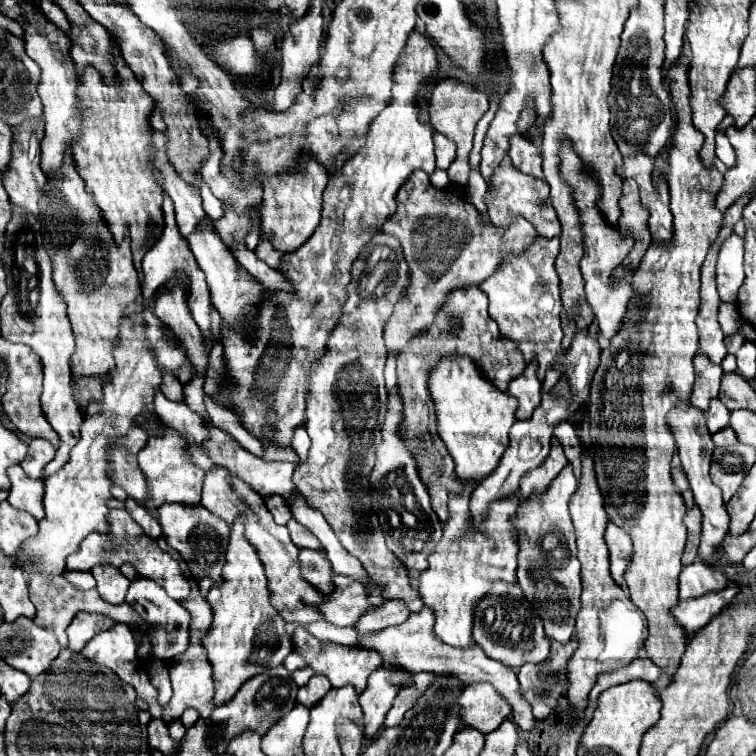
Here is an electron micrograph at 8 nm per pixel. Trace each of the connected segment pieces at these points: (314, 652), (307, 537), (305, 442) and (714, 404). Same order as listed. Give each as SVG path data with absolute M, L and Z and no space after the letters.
M299 628L295 630L295 650L307 660L307 664L315 670L315 674L323 674L325 678L329 678L333 688L341 688L341 686L353 686L357 694L361 694L367 688L367 678L373 670L377 670L383 660L375 650L357 650L353 646L339 646L339 644L323 644L317 638L313 638L307 630Z
M289 520L287 524L289 528L289 534L291 534L291 540L297 544L297 548L313 548L313 550L323 550L323 544L315 538L315 534L311 530L305 530L303 524L295 522L295 520Z
M299 426L299 428L295 430L295 436L293 436L291 446L293 446L295 452L301 456L301 462L303 462L303 460L307 458L307 450L311 448L311 442L309 442L309 438L307 438L307 430L305 430L303 426Z
M719 398L711 400L711 406L707 410L707 428L711 430L711 434L727 428L729 426L729 416L731 416L731 412L723 406L723 402Z

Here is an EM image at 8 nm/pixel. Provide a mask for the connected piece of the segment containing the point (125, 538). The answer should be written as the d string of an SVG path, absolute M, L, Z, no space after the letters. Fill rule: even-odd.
M125 510L111 512L111 516L107 516L107 520L109 520L109 532L103 536L91 534L91 538L85 538L83 546L79 546L79 550L75 554L71 554L71 558L67 558L67 570L91 570L95 564L111 564L111 566L119 568L123 562L127 562L139 572L139 576L151 578L159 586L163 586L171 598L175 598L175 600L187 598L189 580L181 574L179 564L167 552L163 552L157 546L157 542L153 538L149 538Z

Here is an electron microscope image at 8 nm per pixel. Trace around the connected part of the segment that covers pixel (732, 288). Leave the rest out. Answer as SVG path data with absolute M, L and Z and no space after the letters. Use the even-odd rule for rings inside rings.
M731 234L719 250L717 258L717 292L721 302L737 302L737 292L743 284L743 240L737 234Z

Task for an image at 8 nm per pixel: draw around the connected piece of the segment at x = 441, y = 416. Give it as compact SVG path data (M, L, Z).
M445 356L445 358L441 358L429 374L429 394L431 394L431 400L435 404L437 432L439 432L441 440L445 442L449 454L455 460L457 476L463 480L487 478L499 466L499 460L509 446L509 428L515 422L517 400L513 396L509 396L507 392L501 392L499 388L495 388L495 384L485 378L485 374L479 370L479 366L469 356Z

